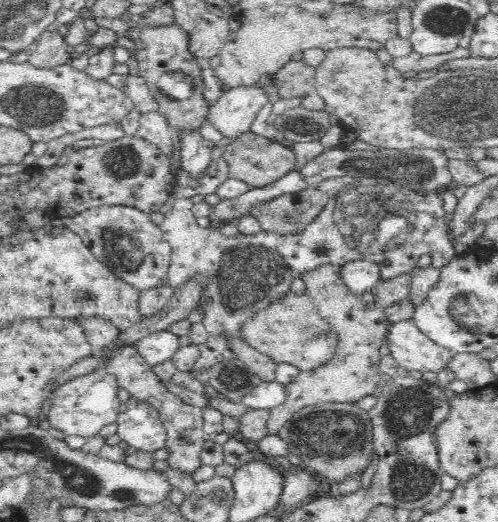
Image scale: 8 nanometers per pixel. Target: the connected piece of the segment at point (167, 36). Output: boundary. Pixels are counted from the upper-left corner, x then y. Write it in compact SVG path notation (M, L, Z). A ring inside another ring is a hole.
M176 23L158 28L139 28L126 35L126 38L136 44L135 60L139 65L138 75L146 81L154 100L158 103L158 113L166 118L173 131L175 143L169 153L171 174L168 178L168 194L172 196L174 188L179 187L179 181L174 181L182 159L179 141L184 133L199 131L208 115L209 103L203 95L205 87L202 79L203 70L198 65L197 59L190 54L188 34L182 32Z

